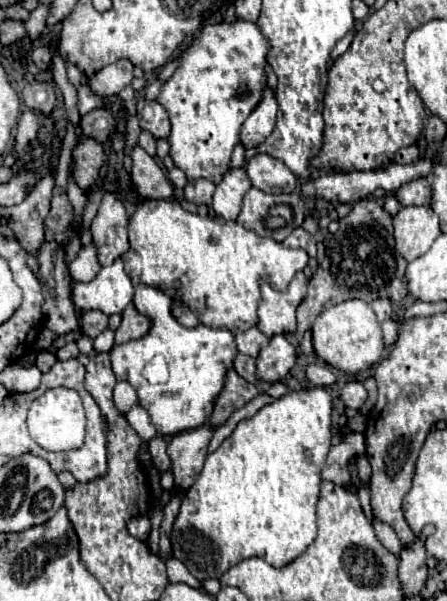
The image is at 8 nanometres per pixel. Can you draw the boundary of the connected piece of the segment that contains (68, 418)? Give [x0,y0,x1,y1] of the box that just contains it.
[27,387,86,451]

